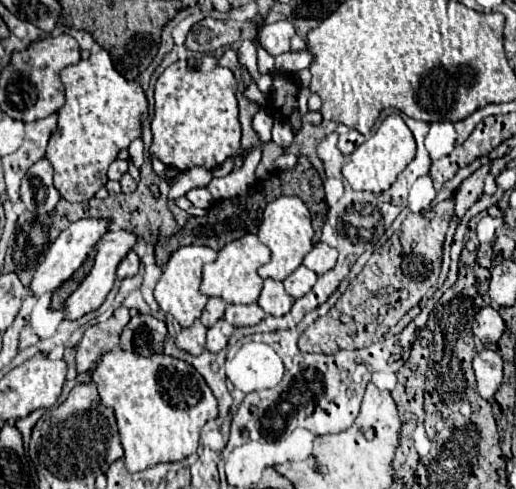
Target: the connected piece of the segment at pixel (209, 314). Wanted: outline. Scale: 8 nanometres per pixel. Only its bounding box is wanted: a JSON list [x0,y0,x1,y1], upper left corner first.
[201,297,227,327]

